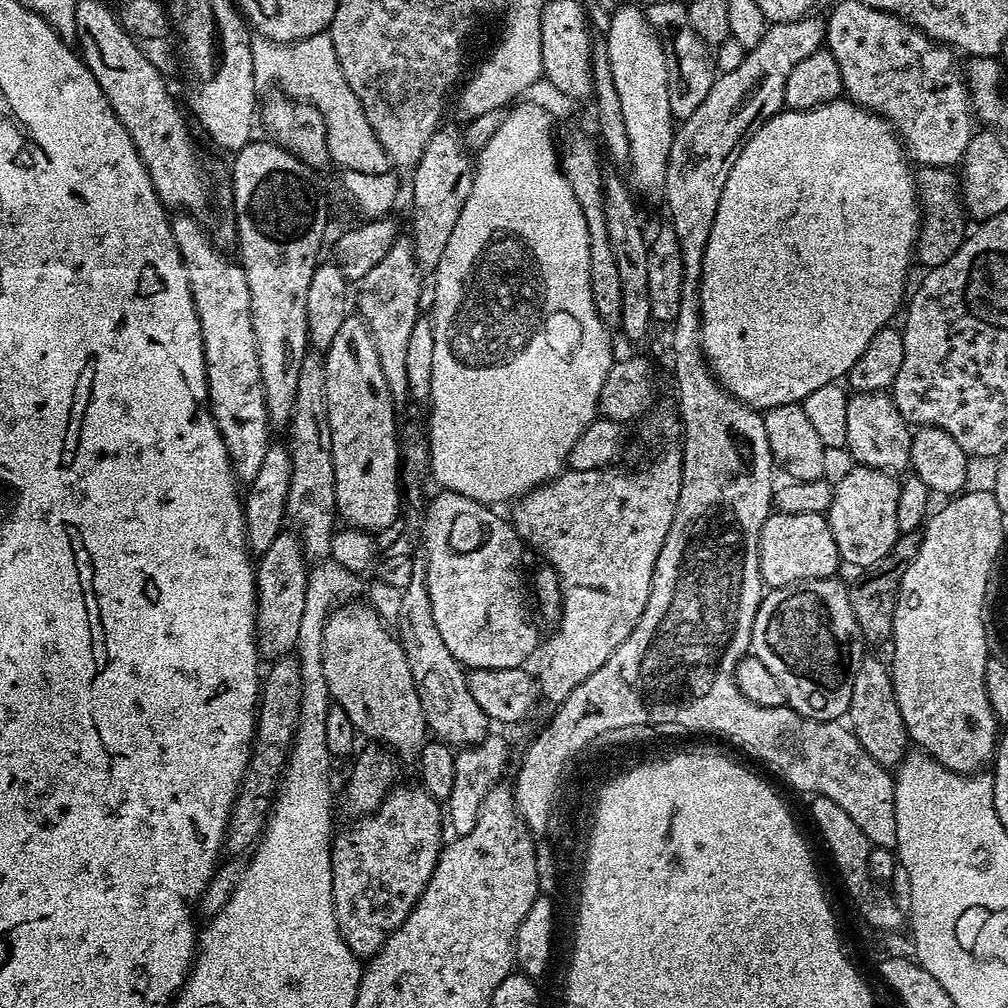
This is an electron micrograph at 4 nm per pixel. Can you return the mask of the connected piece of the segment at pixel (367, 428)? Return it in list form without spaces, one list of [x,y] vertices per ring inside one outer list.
[[[350,314],[342,322],[323,357],[336,510],[345,525],[377,534],[395,522],[400,504],[402,508],[398,410],[392,405],[390,390],[386,390],[374,338],[360,315]]]

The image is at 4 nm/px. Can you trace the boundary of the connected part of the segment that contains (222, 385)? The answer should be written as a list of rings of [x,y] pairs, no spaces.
[[[192,214],[173,215],[172,233],[178,252],[182,254],[186,266],[186,278],[190,278],[190,290],[194,298],[194,306],[198,314],[198,322],[202,326],[202,344],[206,358],[206,382],[208,383],[208,404],[212,408],[212,417],[222,434],[222,442],[226,442],[228,457],[232,463],[232,473],[236,475],[241,485],[247,486],[258,475],[262,461],[266,459],[266,450],[270,443],[270,425],[268,411],[264,401],[262,374],[258,366],[258,346],[254,338],[254,322],[250,306],[250,286],[246,282],[244,269],[235,259],[232,260],[221,249],[216,247],[216,241],[199,224]]]

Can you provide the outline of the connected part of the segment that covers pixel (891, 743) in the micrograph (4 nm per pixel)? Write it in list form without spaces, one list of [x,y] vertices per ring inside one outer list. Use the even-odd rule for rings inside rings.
[[[872,654],[865,655],[864,659],[856,664],[854,674],[854,690],[850,690],[850,706],[846,713],[847,727],[858,738],[858,742],[874,758],[874,762],[885,766],[899,765],[909,747],[908,728],[902,722],[900,704],[894,694],[892,674],[887,663],[884,664]]]

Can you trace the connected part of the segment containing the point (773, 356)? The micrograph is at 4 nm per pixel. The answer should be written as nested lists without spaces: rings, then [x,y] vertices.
[[[847,98],[831,100],[817,108],[777,112],[764,123],[758,134],[754,134],[754,138],[750,138],[750,142],[746,142],[746,150],[738,154],[738,162],[734,162],[734,170],[730,170],[730,178],[726,178],[722,198],[718,198],[718,214],[714,214],[710,242],[706,242],[706,254],[702,258],[700,344],[713,376],[734,398],[757,410],[800,404],[821,386],[843,381],[854,362],[862,358],[862,350],[870,346],[870,338],[889,327],[893,323],[892,315],[899,308],[901,311],[905,299],[904,279],[908,276],[908,267],[914,264],[921,223],[922,201],[916,194],[913,165],[895,128],[884,117]]]

